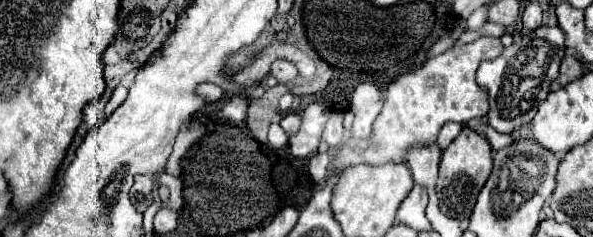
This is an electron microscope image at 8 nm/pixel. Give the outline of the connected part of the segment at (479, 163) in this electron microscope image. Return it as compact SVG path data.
M463 128L461 134L453 140L453 144L449 144L449 148L443 150L439 162L439 178L435 190L437 190L441 212L449 218L469 220L473 212L473 204L477 200L477 192L481 192L481 186L489 178L491 168L493 168L493 154L487 140L475 134L473 130Z

